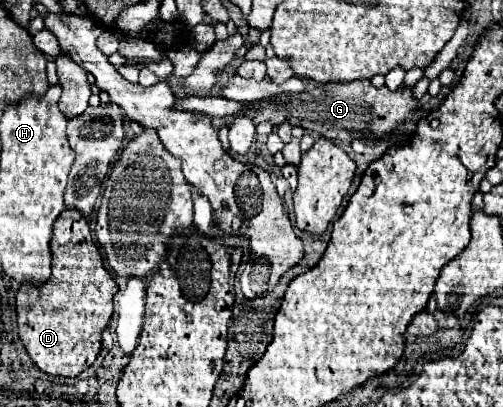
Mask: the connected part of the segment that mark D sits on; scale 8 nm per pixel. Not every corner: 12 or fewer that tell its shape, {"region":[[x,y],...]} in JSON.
{"region":[[63,210],[53,272],[25,300],[19,336],[51,376],[101,350],[117,282],[89,218]]}

